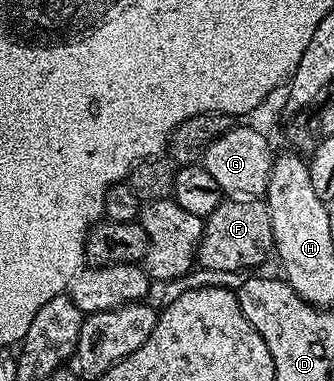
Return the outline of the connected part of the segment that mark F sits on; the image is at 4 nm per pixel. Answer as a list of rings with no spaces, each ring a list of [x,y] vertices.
[[[223,200],[203,223],[203,234],[199,237],[197,262],[207,270],[243,270],[246,266],[259,266],[272,253],[275,241],[269,224],[267,203],[263,200]]]

